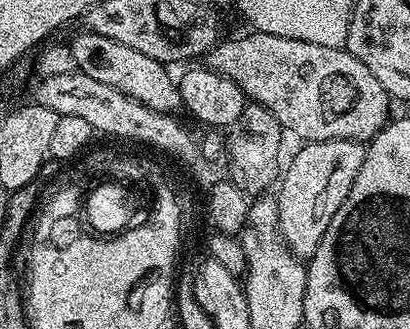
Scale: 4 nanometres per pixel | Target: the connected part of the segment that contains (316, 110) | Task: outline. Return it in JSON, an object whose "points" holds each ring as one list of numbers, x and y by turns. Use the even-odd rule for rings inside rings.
{"points":[[253,31,238,39,222,38,203,57,204,66,235,81,246,100,263,105,279,121,286,132,298,135,305,143,332,139,368,141,376,137,390,122,391,96,379,85,379,77,352,53,341,47,315,45,311,41,295,41,291,37,275,37,271,33]]}

